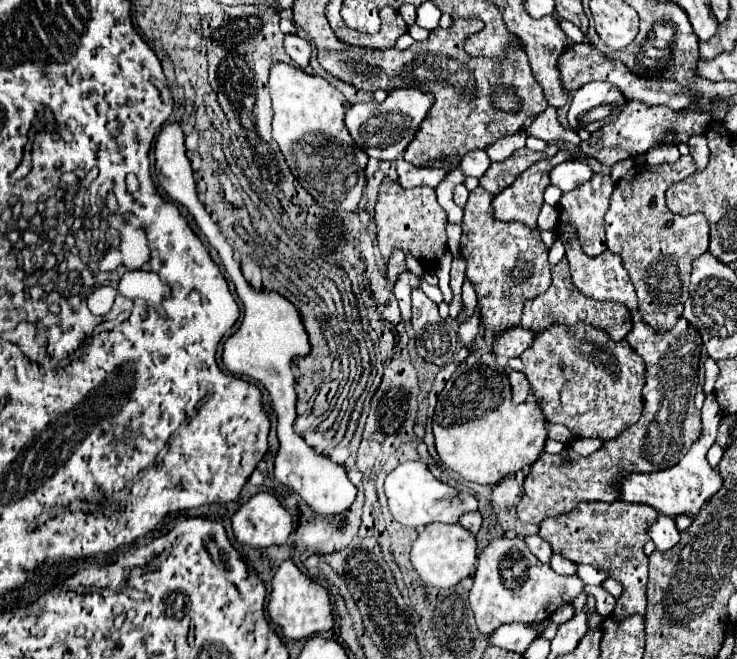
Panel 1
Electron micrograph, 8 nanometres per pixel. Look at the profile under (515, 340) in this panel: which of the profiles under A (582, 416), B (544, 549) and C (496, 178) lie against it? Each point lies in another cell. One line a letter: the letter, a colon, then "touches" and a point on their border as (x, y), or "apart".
A: touches (529, 345)
B: apart
C: apart

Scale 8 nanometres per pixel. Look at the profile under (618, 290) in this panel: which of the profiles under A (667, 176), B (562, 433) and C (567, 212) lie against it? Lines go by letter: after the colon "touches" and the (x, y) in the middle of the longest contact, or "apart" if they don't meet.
A: touches (628, 275)
B: apart
C: touches (579, 240)

